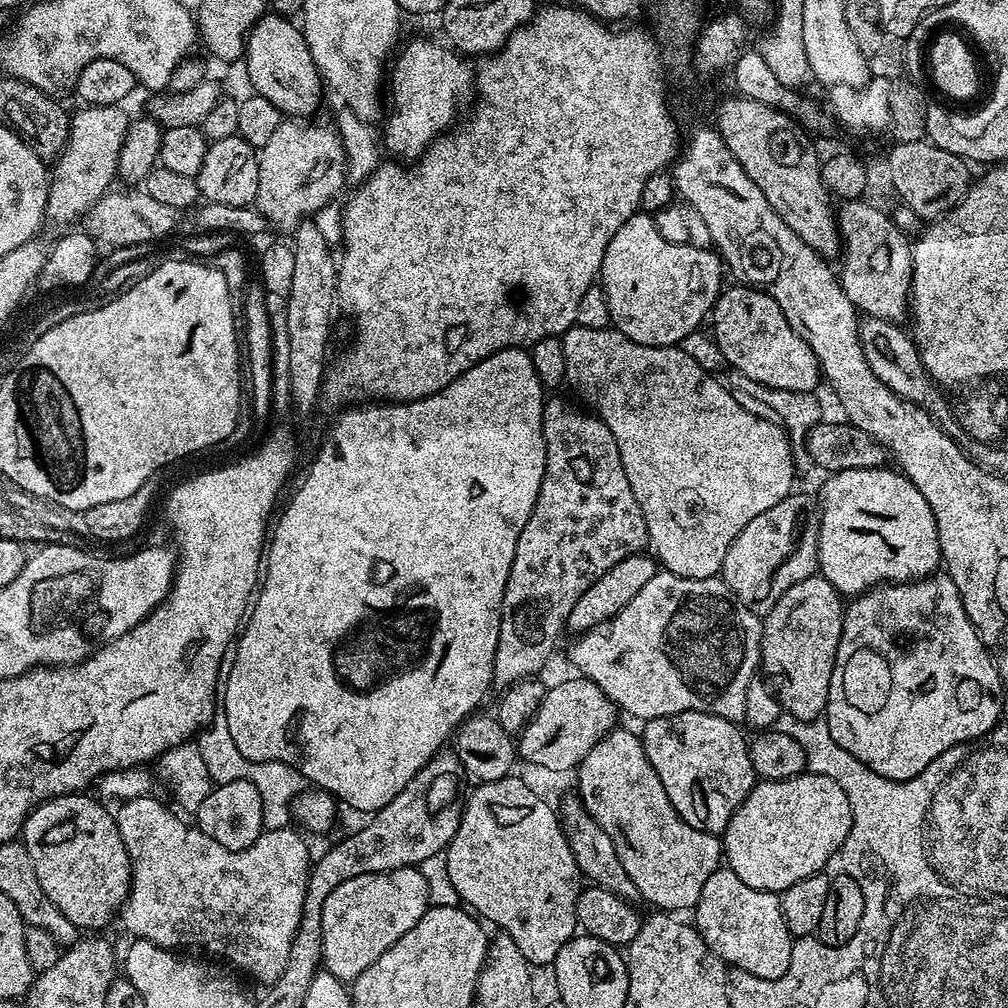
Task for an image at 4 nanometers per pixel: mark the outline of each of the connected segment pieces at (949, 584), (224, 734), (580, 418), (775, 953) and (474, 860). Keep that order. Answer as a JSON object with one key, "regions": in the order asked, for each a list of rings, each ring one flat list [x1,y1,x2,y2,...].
{"regions":[[[933,574,923,580,885,582,847,601,826,719,830,738,874,774,909,780,922,774,943,751,988,736,1001,723,1004,696,996,662,970,622,951,576]],[[222,714,213,715,203,731,199,733,198,747,202,754,202,762,206,762,206,770,210,770,213,785,245,780,256,787,262,798,265,829,283,828,289,823,292,799,302,791,306,784,298,769,291,768,289,764,284,764,281,760,254,762,238,754,238,746,234,746,230,738,230,730,226,726,226,718]],[[548,398,544,401,544,477,534,510,526,526,522,526,522,534,518,534,518,546,514,550,514,562,510,566,500,607,500,633,492,671,495,683,500,686,516,684,540,674,556,648,560,631,565,631,574,602,578,602,578,598,582,598,582,594,586,594,586,590,590,590,610,566,618,566,622,558,643,553,649,547,646,522,642,510,638,510,638,502,634,502,634,490,630,490,630,482,626,482,618,442,614,442,614,434,606,430,599,416,584,412,564,400]],[[721,866,710,874,710,878,706,878,706,886,702,886,694,915,696,931,706,946,710,946,710,950,724,960,725,965,733,969,741,968,746,970,746,974,767,980,777,980,786,974,794,937,782,918,777,893,754,890,754,886,746,886,746,882,742,882,732,868]],[[509,774,494,782,477,783,475,787,476,789,469,796,467,793,464,800,464,812,460,816,460,825,443,853,446,858,446,870,450,870,450,882,454,882,454,890,458,890,461,901,477,917,483,918,489,925,491,925,490,923,497,924,500,927,497,929,503,930,507,936,514,938,514,946,518,946,518,950,522,950,522,954,528,959,529,965,551,964,555,960,558,950,562,950,562,946,566,946,566,942,571,940,578,932,576,903,582,891,582,877,576,865,576,856,572,853,572,847,568,844,567,831,562,827,557,809,553,805,551,808,526,781,519,780,516,774]]]}

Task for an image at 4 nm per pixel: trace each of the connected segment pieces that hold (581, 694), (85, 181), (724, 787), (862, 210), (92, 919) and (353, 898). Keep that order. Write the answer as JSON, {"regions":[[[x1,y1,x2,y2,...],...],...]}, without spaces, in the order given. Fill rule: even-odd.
{"regions":[[[583,678,564,680,547,689,538,706,538,710,530,717,524,729,518,733,518,756,521,761,533,764,536,768,545,768,548,772,568,772,579,769,580,763,590,754,605,734,617,727,618,709,616,703,605,694,594,682]],[[87,105,81,109,76,114,74,112,69,119,67,142,63,152,55,159,49,177,46,216,49,223,52,222,59,230,71,227,74,220,79,221,113,185,111,182,115,181,118,174,121,146,130,123,130,116,127,116,125,109,119,105]],[[679,712,643,721,646,758,666,790,676,813,694,830,722,834,733,814,758,783,748,753,749,741,737,725,705,712]],[[867,199,845,200,838,208,838,227,842,241,842,259,838,264,838,275,842,290,846,290,846,298,856,307,857,313,873,316,883,320,900,322,910,312,910,289,912,287,912,244,898,226,894,226,891,215,887,211,867,204]],[[73,794,71,796,56,796,53,800,46,800,42,804,36,805,29,812,24,820,22,829,22,842,26,846,26,850,32,859,34,866,34,874,38,874,38,883,42,886,42,890,46,890,46,898,50,898,50,902,54,902,54,906,58,906,58,910,62,910,62,914,66,914,66,918,76,929,84,930,84,928,92,928,88,930,100,930,96,928,104,928,112,920,112,915,119,913,123,909,125,900,128,899,128,891,132,885,132,867,130,866,130,858,126,854,126,846,122,842,122,834,116,825,115,815,111,811,107,812,99,799,91,800,88,794]],[[416,866,371,872,342,882,322,906,323,967,339,980,356,980,366,966,374,966,406,930,413,928,429,907,426,878]]]}

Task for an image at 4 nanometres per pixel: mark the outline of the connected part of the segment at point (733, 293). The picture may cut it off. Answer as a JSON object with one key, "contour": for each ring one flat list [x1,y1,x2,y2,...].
{"contour":[[725,287,710,313,711,323,716,323,714,339,724,355,725,365,729,369,736,369,742,374,746,374,749,378,754,378,756,382,765,383,766,386,778,390,815,393,816,383,821,383,822,373,814,350,810,350,806,341,789,326,786,322,786,314,782,314,782,310,778,306,778,302,774,302,774,298,767,296,759,288,740,287,744,288]]}

